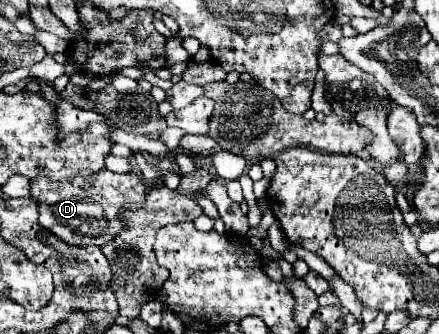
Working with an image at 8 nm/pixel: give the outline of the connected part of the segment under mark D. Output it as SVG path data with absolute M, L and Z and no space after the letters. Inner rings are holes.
M103 169L103 173L95 173L95 177L83 177L75 175L63 181L51 181L49 177L37 177L37 181L31 181L31 197L39 201L39 223L67 241L69 245L95 245L101 247L109 241L113 241L121 227L119 211L125 203L143 203L145 195L151 189L157 189L163 185L163 177L139 177L135 171L131 173L113 173L109 169Z

